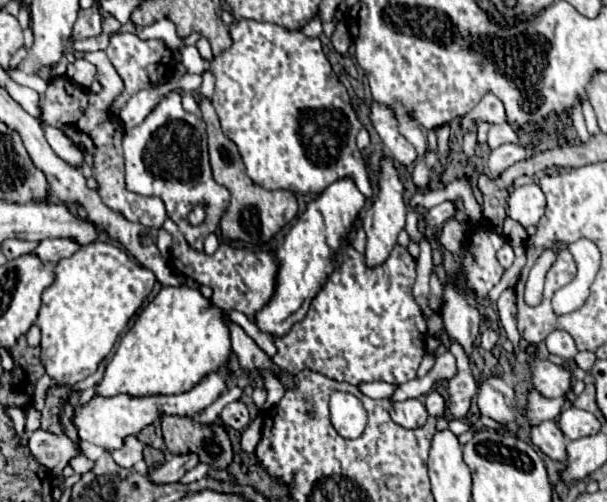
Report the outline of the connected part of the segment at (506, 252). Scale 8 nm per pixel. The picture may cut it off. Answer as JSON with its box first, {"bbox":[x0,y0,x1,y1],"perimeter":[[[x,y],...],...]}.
{"bbox":[496,244,514,268],"perimeter":[[[504,244],[504,246],[496,252],[496,258],[498,258],[498,262],[500,262],[504,268],[510,268],[512,262],[514,262],[514,252],[512,252],[512,248],[510,248],[508,244]]]}

